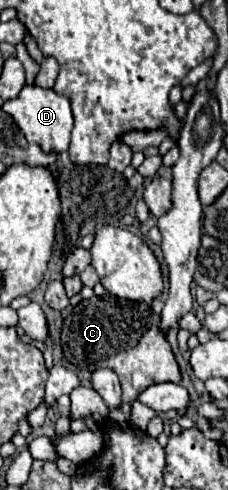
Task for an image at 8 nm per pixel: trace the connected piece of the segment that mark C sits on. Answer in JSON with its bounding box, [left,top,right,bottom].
[61,294,181,422]

